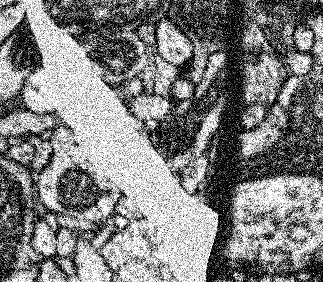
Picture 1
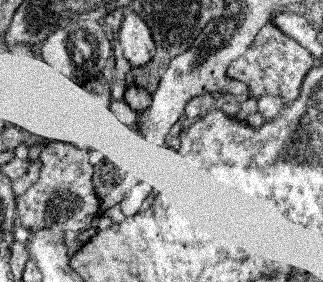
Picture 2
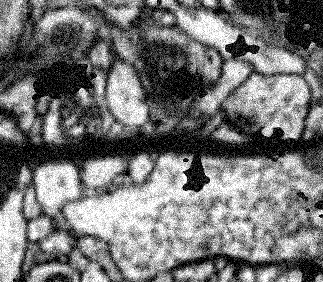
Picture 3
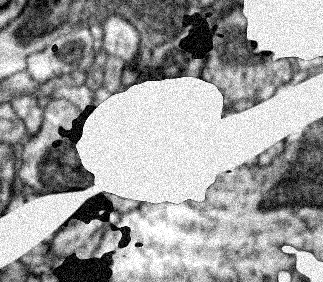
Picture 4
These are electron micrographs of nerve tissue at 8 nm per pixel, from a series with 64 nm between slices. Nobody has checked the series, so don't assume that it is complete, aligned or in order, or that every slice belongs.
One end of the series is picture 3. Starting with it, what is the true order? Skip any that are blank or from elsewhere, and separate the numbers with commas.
3, 2, 1, 4

